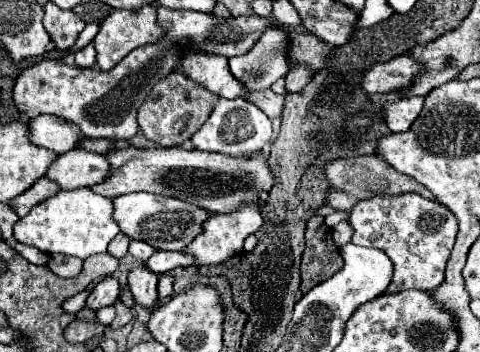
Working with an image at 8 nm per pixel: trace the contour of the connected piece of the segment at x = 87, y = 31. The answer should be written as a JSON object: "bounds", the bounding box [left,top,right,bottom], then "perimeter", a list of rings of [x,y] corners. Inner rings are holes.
{"bounds":[70,23,99,52],"perimeter":[[[89,23],[86,25],[84,30],[80,33],[77,41],[70,48],[73,52],[77,52],[78,50],[82,49],[83,47],[87,46],[89,43],[93,42],[95,36],[99,32],[99,25],[97,23]]]}

